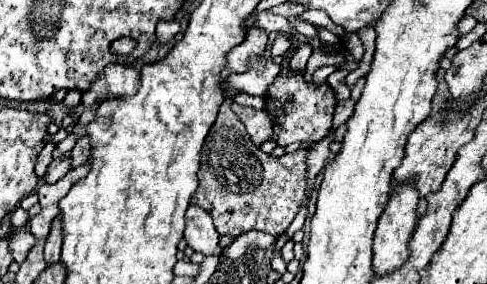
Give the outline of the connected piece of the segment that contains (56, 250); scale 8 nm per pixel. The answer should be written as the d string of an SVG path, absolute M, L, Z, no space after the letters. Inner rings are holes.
M58 214L58 216L54 218L54 222L52 222L52 228L50 228L50 234L48 234L48 240L46 240L46 246L44 246L46 264L60 262L62 238L64 238L64 232L62 232L62 216Z

